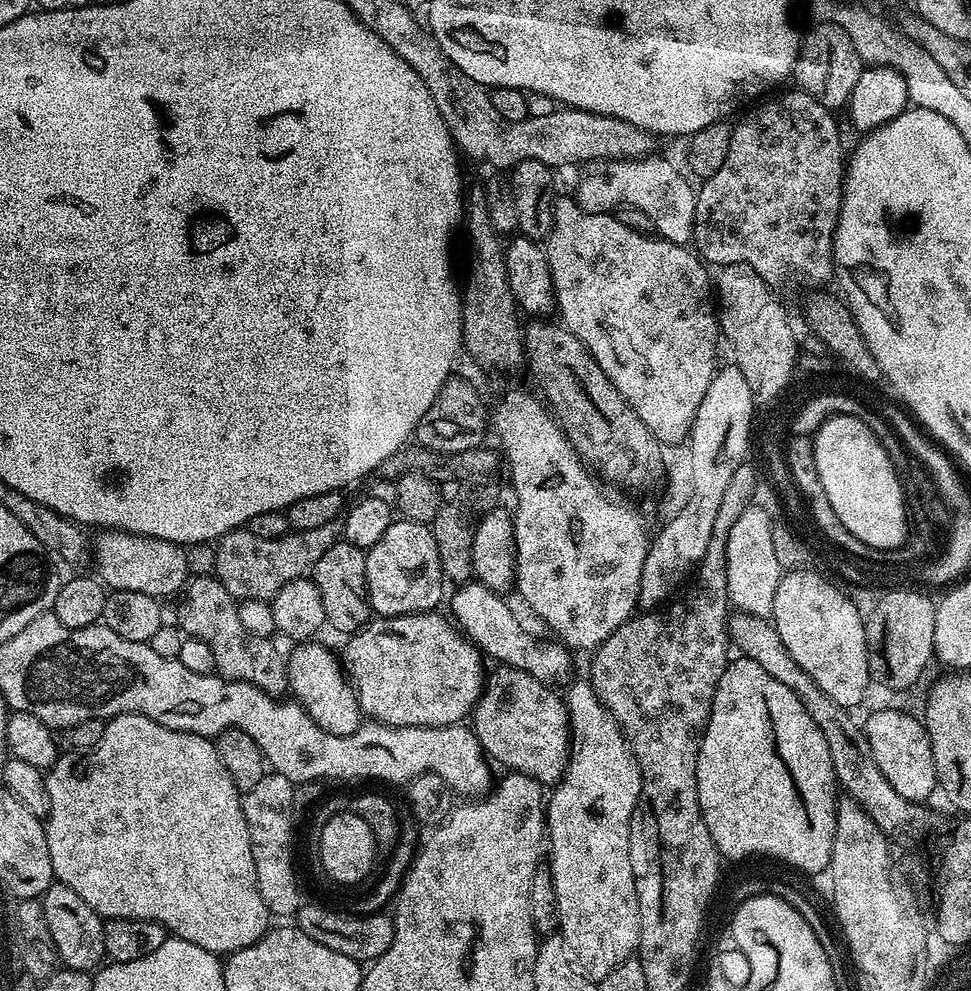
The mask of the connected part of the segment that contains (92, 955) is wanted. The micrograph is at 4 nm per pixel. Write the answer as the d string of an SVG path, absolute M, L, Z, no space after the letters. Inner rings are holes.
M53 882L45 890L40 905L56 947L59 963L73 972L91 973L101 967L104 954L104 920L70 886ZM101 960L101 961L100 961Z

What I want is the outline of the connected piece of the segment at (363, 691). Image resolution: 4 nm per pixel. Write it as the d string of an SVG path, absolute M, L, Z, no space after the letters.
M433 610L414 612L411 616L373 618L360 631L351 633L345 639L348 641L344 644L344 652L342 651L342 667L352 687L356 689L356 697L360 699L360 710L365 717L371 718L377 724L389 724L399 728L446 728L449 724L459 724L471 717L486 683L486 671L484 672L484 664L480 661L482 653L462 631L458 630L457 625L447 615L439 616L438 613L439 611Z

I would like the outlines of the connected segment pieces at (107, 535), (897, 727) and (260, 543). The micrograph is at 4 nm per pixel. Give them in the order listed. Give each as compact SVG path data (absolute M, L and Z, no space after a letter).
M104 530L94 540L95 575L109 589L121 592L134 590L138 594L150 594L157 598L172 596L187 585L190 579L185 549L170 540L153 536L136 536L133 532Z
M880 708L868 720L863 735L866 737L873 760L877 763L882 774L906 800L923 802L928 795L938 788L934 754L930 746L928 731L919 719L916 720L906 712L896 708Z
M342 518L326 522L325 525L318 526L315 530L290 530L282 538L259 538L259 536L254 535L251 529L236 529L232 532L227 532L227 534L220 537L216 542L214 574L237 601L241 602L248 599L269 601L273 596L276 596L282 586L286 586L291 581L305 577L315 568L318 559L322 558L322 555L326 554L332 545L339 543L343 535L344 521Z

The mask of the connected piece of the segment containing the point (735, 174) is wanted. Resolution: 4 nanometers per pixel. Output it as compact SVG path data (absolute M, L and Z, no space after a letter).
M791 90L792 92L784 92L781 96L776 96L773 100L768 100L765 104L760 104L757 106L753 112L748 112L744 117L741 118L740 121L735 121L732 137L730 138L730 151L726 154L726 162L722 162L722 167L718 170L718 174L714 174L713 176L707 177L703 181L704 184L702 186L699 185L698 191L696 192L696 209L694 210L694 218L693 218L693 230L691 243L694 245L695 251L698 253L701 260L704 261L705 265L713 266L712 264L716 264L716 266L723 266L732 263L746 263L746 265L750 266L751 269L755 271L760 277L762 277L765 282L768 284L773 290L779 290L783 284L820 284L816 286L824 286L824 283L829 279L830 281L834 276L834 265L832 262L832 239L834 238L834 234L836 233L836 223L838 222L838 218L840 217L840 202L842 199L842 185L846 179L846 152L843 152L840 149L840 132L836 129L836 120L833 113L826 106L822 106L817 102L814 98L810 98L807 94L799 90Z

